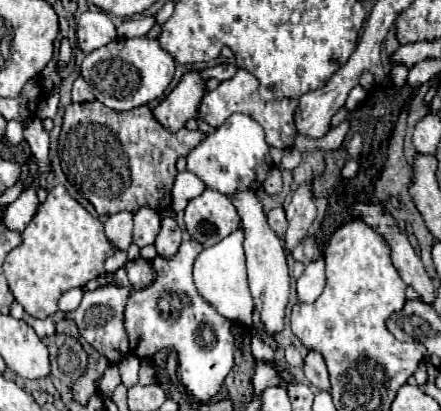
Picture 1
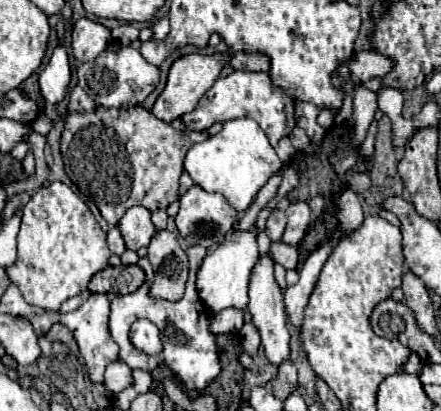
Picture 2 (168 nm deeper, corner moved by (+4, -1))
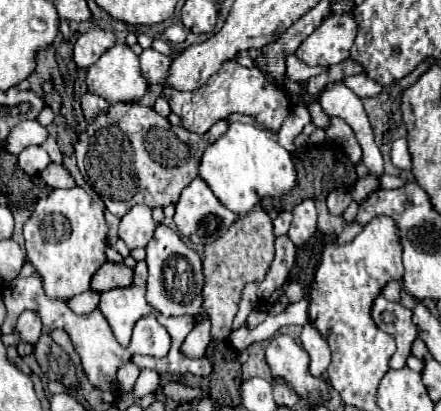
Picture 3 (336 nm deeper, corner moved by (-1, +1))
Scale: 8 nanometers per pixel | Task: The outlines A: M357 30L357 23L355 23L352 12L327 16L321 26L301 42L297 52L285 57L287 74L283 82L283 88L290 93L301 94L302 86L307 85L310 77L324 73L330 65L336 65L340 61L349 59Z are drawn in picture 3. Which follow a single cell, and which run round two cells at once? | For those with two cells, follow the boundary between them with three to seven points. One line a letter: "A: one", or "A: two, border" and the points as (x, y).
A: two, border (293, 54), (310, 65), (324, 65), (326, 67)

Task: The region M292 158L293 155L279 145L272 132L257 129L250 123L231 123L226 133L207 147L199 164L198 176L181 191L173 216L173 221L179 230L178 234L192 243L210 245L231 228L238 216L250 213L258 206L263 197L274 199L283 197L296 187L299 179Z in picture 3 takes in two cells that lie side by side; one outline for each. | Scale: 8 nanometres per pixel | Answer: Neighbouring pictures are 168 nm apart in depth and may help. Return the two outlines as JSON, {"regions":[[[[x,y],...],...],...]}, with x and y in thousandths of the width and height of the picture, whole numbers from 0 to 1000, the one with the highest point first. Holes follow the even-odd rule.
{"regions":[[[[531,297],[503,333],[469,358],[449,428],[515,509],[551,526],[585,501],[596,479],[633,484],[671,455],[678,428],[662,384],[617,321],[583,314],[567,299]]],[[[447,428],[410,465],[410,477],[397,496],[392,538],[401,547],[408,574],[429,582],[435,591],[476,596],[483,586],[503,577],[506,567],[515,564],[515,557],[524,555],[524,547],[537,538],[537,530],[535,518],[515,509],[488,479],[488,472],[483,472],[474,450],[460,440],[460,433]]]]}

